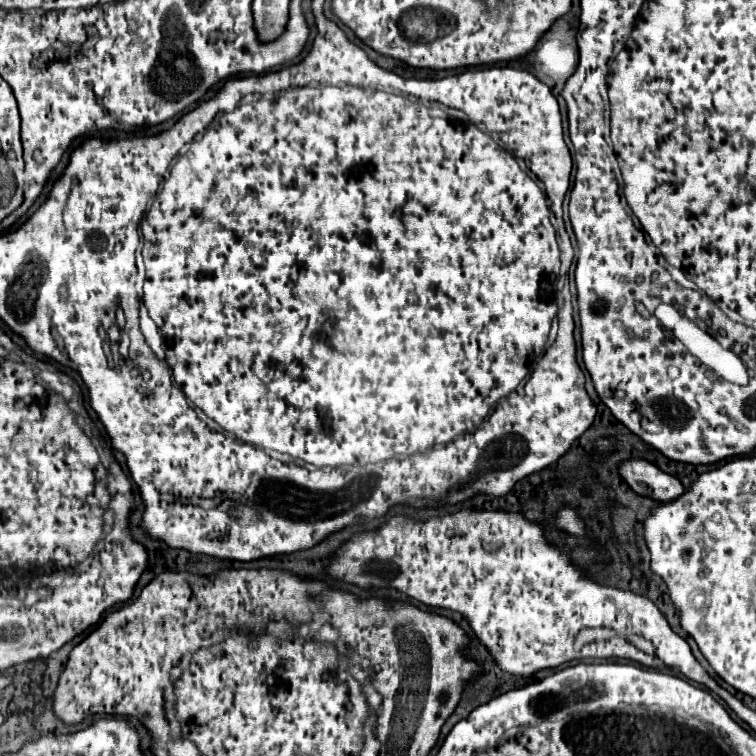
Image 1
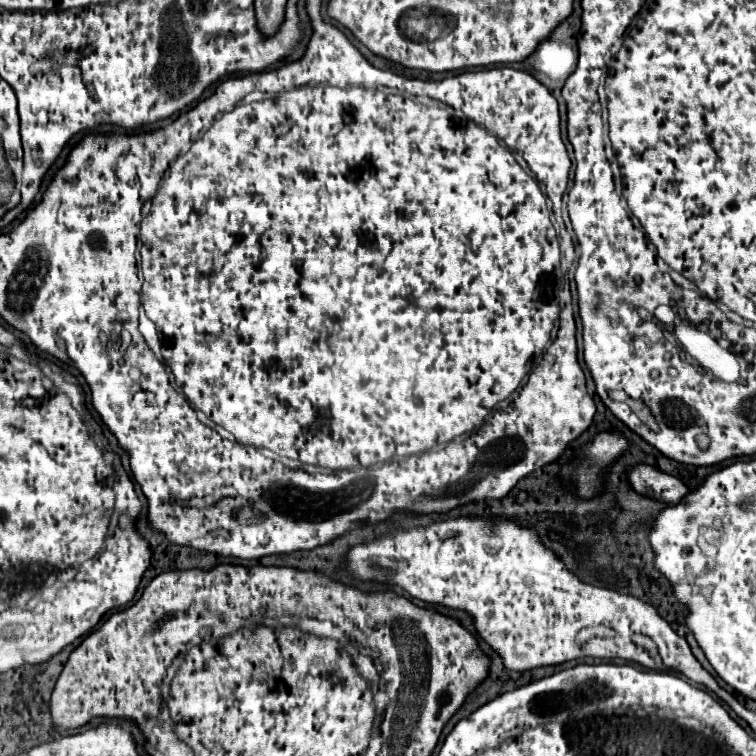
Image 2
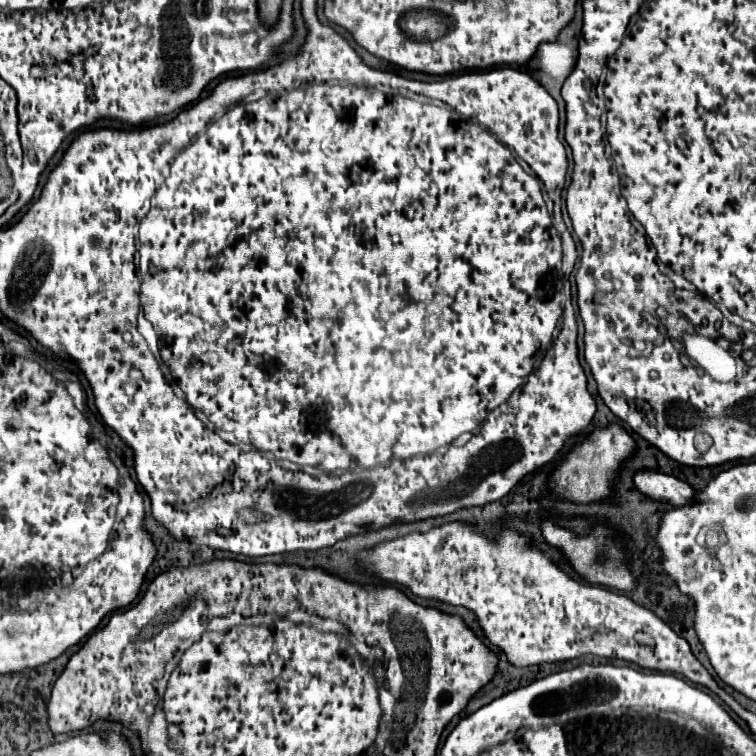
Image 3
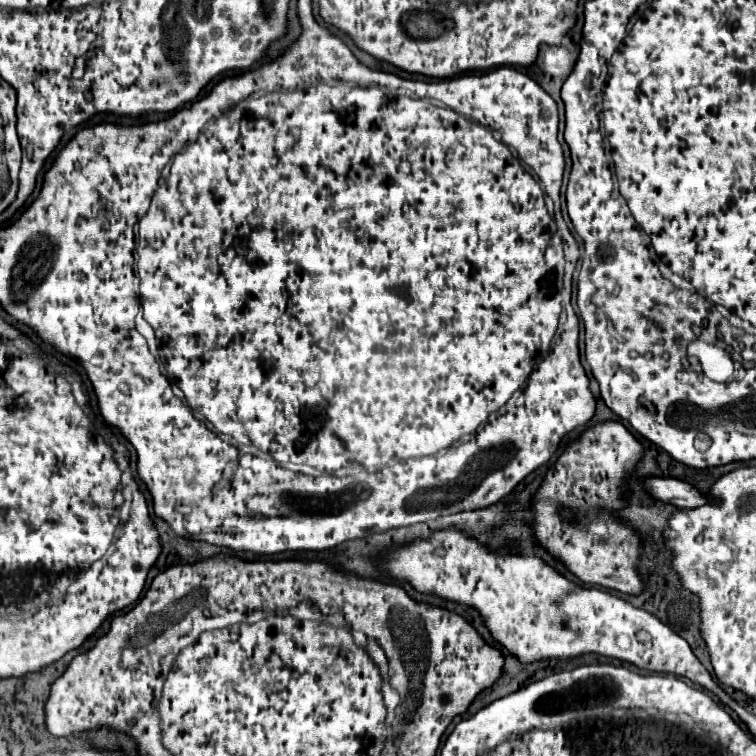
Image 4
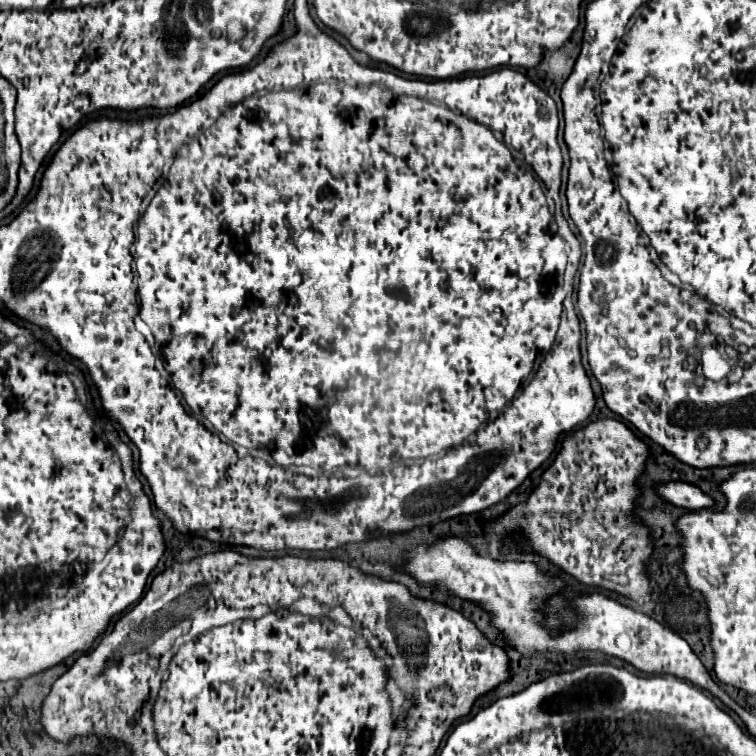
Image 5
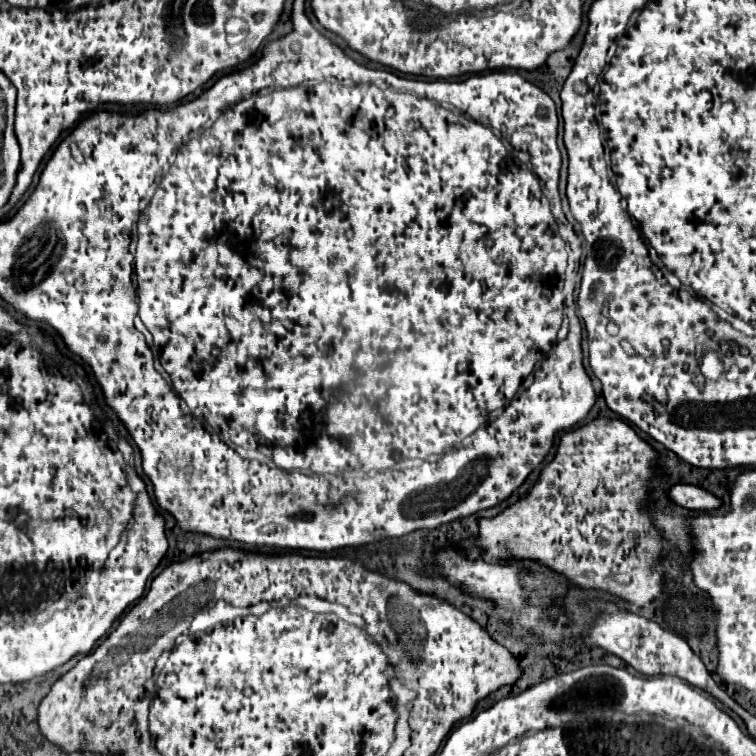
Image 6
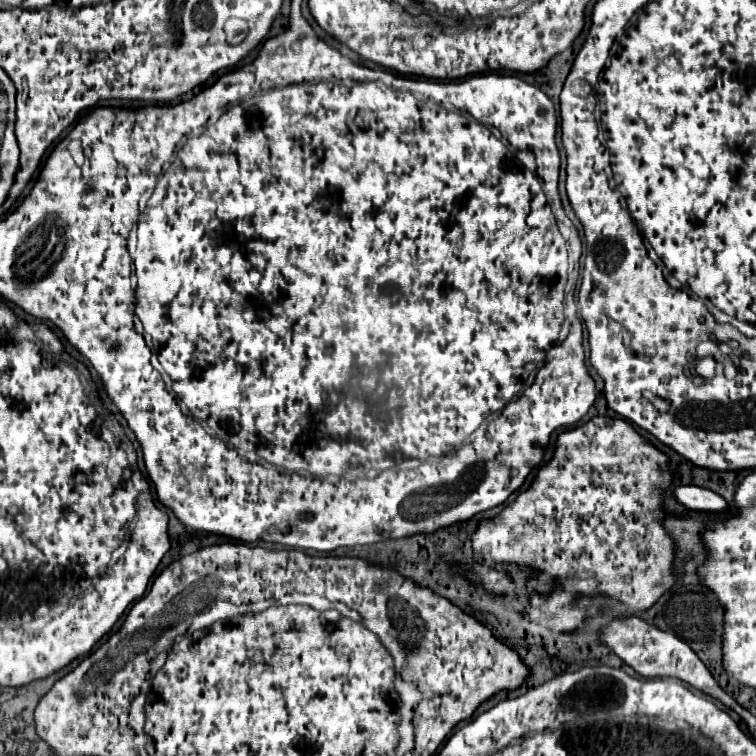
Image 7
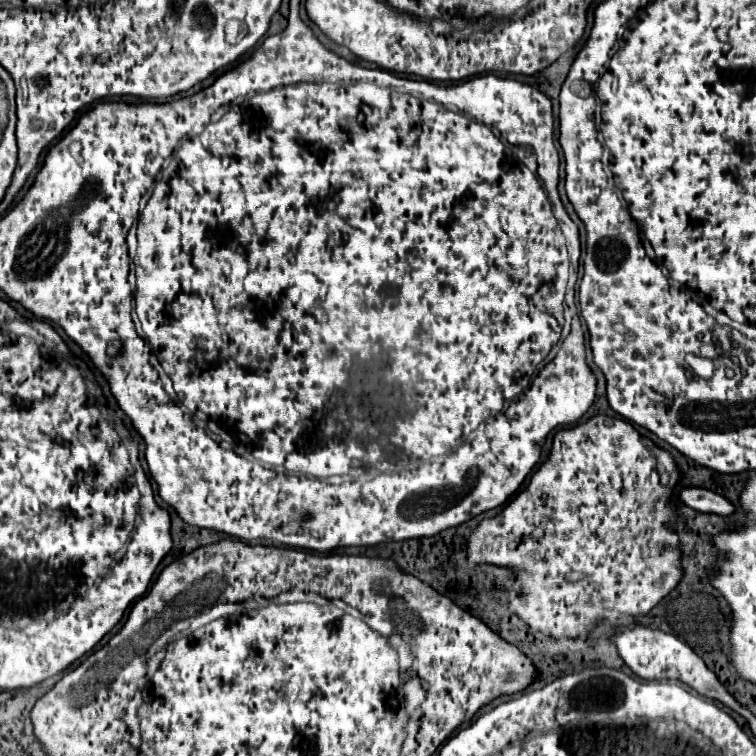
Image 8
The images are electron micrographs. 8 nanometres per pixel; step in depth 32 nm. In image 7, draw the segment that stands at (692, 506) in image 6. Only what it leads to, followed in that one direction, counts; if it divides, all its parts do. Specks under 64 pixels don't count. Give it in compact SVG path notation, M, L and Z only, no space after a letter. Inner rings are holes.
M678 486L676 498L690 510L698 512L728 512L728 504L722 496L714 494L712 490L698 488L698 486Z

